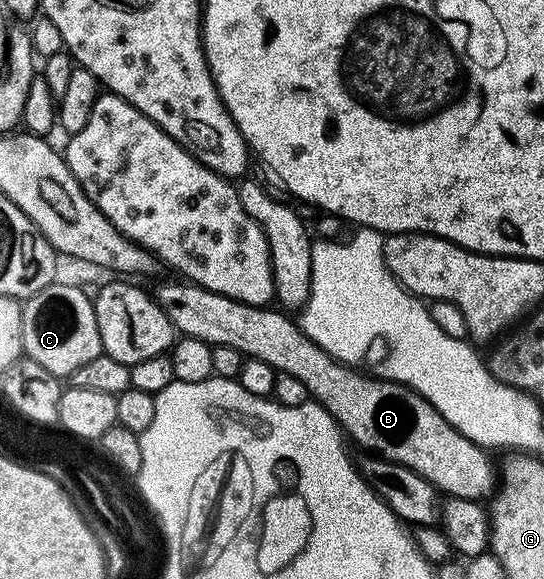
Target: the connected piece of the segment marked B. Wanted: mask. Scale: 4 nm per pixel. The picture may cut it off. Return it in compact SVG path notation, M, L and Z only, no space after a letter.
M188 280L176 281L159 283L157 290L155 289L155 297L159 308L163 308L167 320L171 320L173 329L178 335L203 340L211 347L235 348L245 358L258 358L266 364L271 364L271 368L278 374L297 377L307 387L310 399L324 407L340 423L344 433L352 441L354 438L363 449L369 450L365 452L372 452L384 461L411 468L411 472L423 476L423 480L427 480L442 495L450 498L485 500L485 497L488 499L494 493L499 482L499 474L495 469L495 462L493 466L492 460L488 458L490 455L482 447L467 440L467 436L463 436L451 424L447 424L447 420L443 420L440 412L427 399L419 396L419 392L404 386L401 382L374 378L373 375L344 362L337 362L327 352L323 352L323 348L315 344L315 340L308 338L300 325L294 319L293 322L289 319L292 317L288 313L280 309L277 311L269 306L243 304L239 300L231 300L222 294L204 290L202 286L195 286Z

